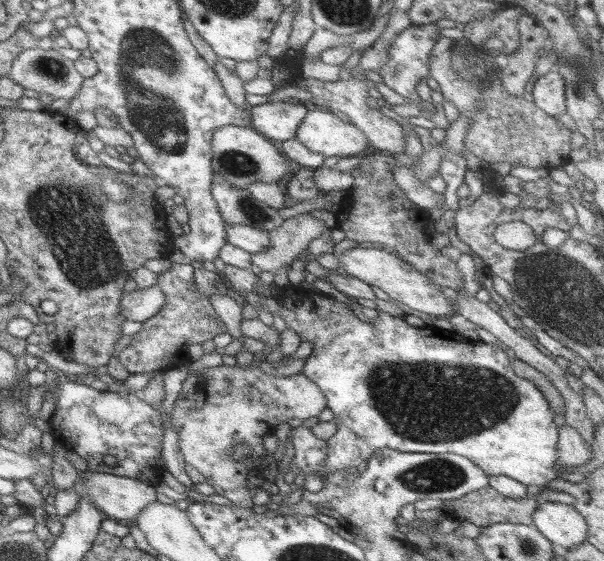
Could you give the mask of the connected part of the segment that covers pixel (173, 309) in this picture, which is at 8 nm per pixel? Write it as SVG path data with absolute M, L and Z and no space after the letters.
M173 260L172 265L158 275L156 283L166 295L166 303L154 317L142 323L141 330L133 335L130 345L116 353L118 361L130 374L156 372L146 387L135 393L140 400L154 408L160 406L165 399L164 373L172 367L192 363L189 356L191 345L203 345L225 332L225 325L216 316L210 299L196 289L195 267L194 263L181 264Z

